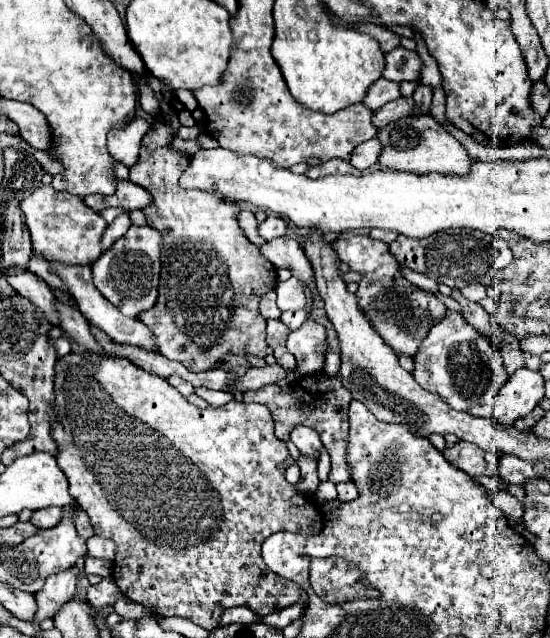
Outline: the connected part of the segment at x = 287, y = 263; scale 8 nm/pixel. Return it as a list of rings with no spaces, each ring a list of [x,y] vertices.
[[[282,236],[282,238],[274,238],[270,242],[264,242],[260,246],[260,254],[264,258],[268,258],[276,268],[290,268],[292,274],[302,280],[302,282],[308,282],[310,288],[312,288],[312,294],[316,294],[316,288],[314,288],[314,272],[312,272],[312,266],[310,262],[306,260],[306,254],[304,250],[300,248],[300,244],[288,236]]]

